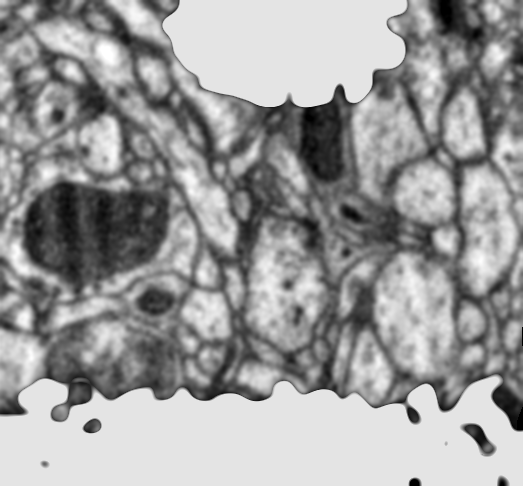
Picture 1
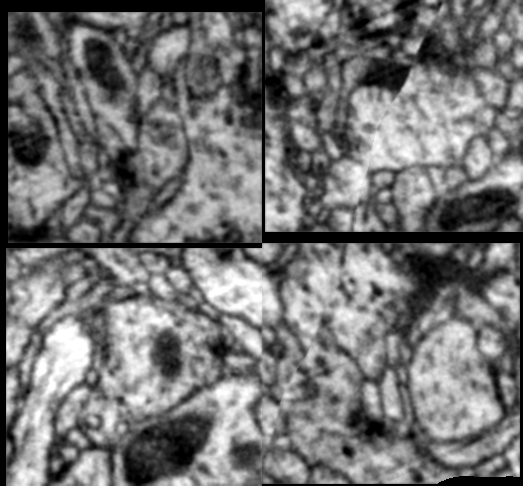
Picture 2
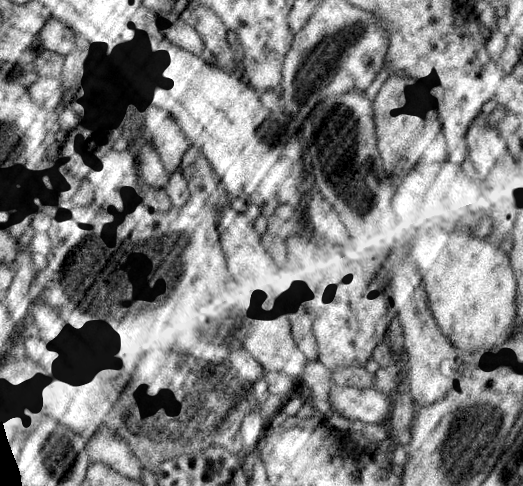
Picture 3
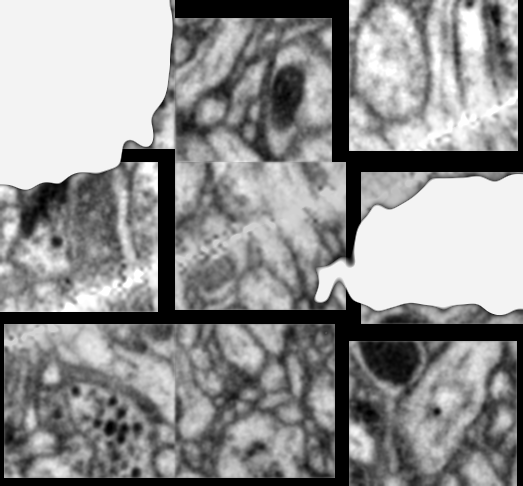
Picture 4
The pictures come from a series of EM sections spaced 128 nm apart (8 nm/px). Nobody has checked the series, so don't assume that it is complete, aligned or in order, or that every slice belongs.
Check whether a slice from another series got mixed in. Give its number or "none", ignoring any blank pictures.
2

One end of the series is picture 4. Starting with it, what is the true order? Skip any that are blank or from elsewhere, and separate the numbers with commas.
4, 3, 1

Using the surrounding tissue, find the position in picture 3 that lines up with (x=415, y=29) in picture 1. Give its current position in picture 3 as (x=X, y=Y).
(x=427, y=47)

